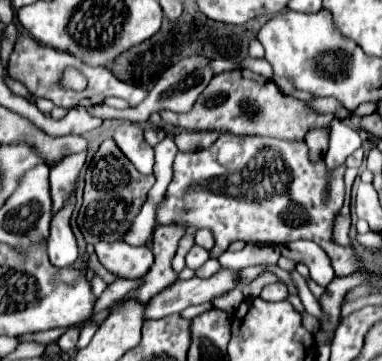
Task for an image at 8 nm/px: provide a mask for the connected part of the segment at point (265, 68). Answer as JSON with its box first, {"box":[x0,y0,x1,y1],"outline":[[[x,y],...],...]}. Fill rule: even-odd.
{"box":[241,58,273,78],"outline":[[[245,58],[245,62],[241,62],[241,68],[249,68],[251,72],[257,72],[257,74],[261,74],[265,78],[271,78],[273,76],[273,68],[271,68],[271,64],[265,58],[261,58],[261,60]]]}

